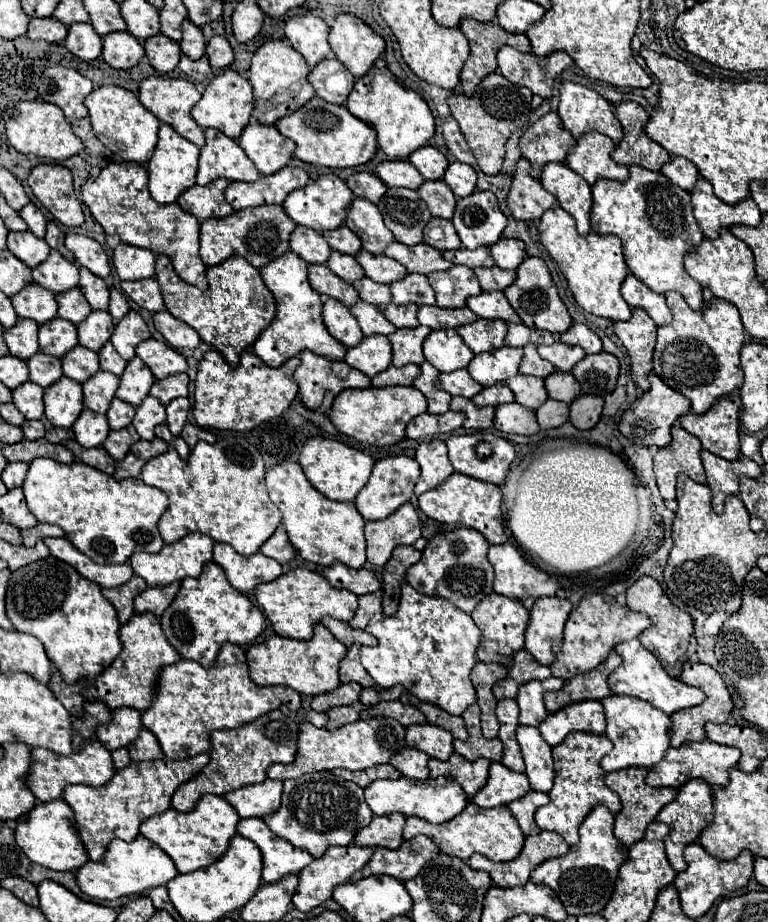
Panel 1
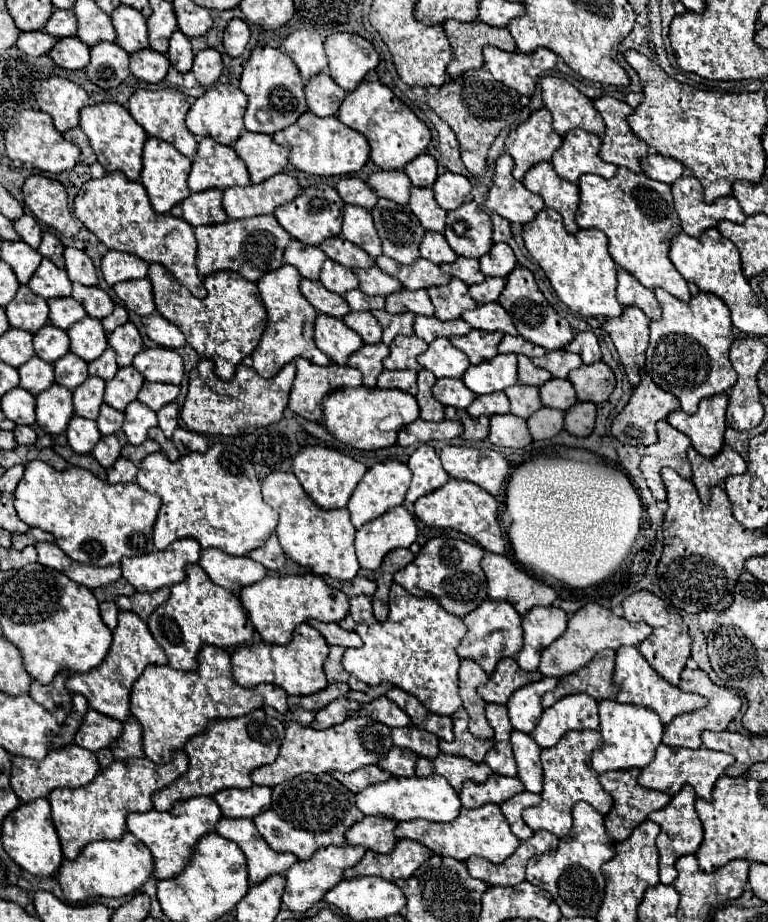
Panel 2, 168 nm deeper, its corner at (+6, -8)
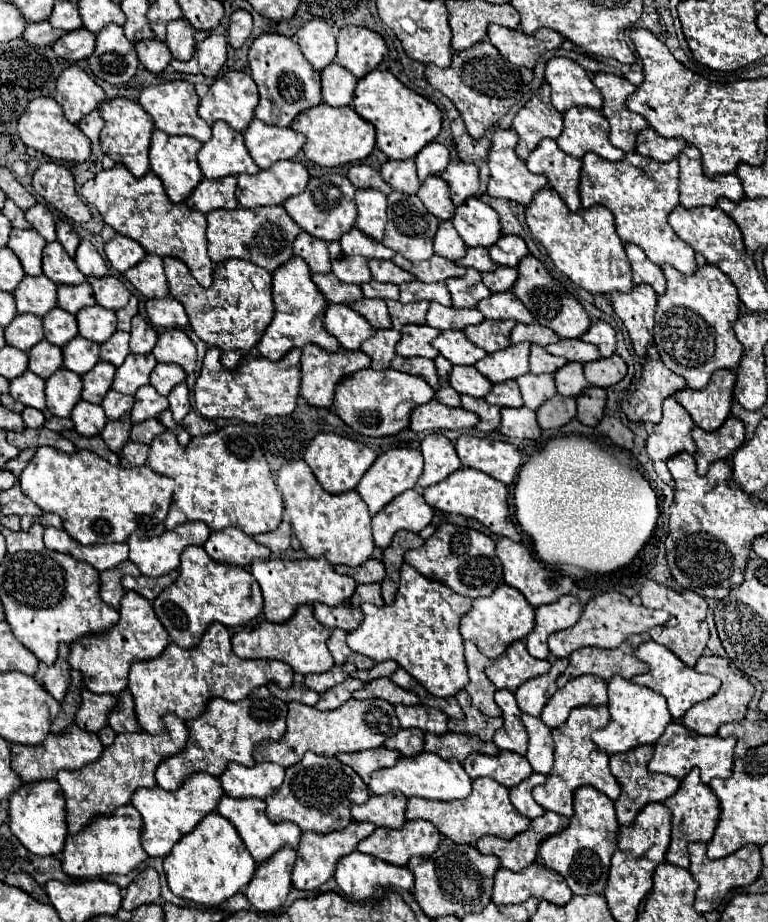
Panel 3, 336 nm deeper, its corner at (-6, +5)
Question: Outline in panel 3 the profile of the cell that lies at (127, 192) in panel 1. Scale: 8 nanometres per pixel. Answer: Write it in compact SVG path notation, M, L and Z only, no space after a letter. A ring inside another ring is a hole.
M115 164L111 170L101 170L95 178L87 180L81 188L81 196L85 202L93 204L103 216L105 224L115 228L119 234L133 238L149 254L157 254L161 258L175 256L183 260L191 276L197 278L197 282L203 288L211 286L213 264L207 253L205 216L199 210L189 208L187 204L169 202L163 184L153 172L147 172L143 178L135 180L133 174L123 164Z

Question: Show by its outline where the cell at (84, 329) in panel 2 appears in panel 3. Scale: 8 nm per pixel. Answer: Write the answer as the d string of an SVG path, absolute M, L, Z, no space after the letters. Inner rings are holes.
M87 306L81 312L77 312L77 326L79 334L91 342L103 344L111 338L111 334L117 330L115 312L107 310L103 306Z

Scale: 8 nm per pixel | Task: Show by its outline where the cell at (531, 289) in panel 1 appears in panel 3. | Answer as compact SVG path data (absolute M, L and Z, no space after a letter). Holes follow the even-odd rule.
M527 254L519 262L517 270L519 270L519 278L513 286L513 294L527 306L527 310L533 314L533 318L541 326L551 328L559 338L581 338L589 330L591 320L589 320L587 310L577 302L575 296L555 296L553 278L549 276L545 266L535 256Z

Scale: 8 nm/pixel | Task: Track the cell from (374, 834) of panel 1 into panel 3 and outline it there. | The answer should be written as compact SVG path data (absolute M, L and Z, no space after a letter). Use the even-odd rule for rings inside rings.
M371 794L365 804L351 806L351 816L357 822L373 822L375 826L401 828L405 824L405 802L403 794Z

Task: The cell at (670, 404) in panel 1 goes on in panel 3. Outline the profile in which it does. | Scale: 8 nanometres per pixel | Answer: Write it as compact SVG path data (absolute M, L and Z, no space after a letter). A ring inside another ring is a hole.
M649 346L637 390L629 400L621 402L621 408L633 422L657 424L661 420L661 402L685 386L685 380L661 362L657 348Z

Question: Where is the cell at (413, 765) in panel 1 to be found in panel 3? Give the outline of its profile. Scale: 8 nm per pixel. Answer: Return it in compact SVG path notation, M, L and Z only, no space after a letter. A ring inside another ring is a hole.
M399 730L395 736L385 740L387 748L399 750L403 756L413 756L423 751L423 737L413 734L412 730Z

